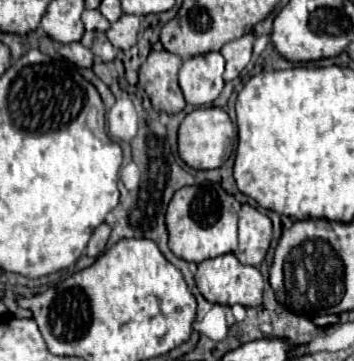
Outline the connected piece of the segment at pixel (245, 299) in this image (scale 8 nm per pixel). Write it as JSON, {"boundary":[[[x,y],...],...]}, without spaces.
{"boundary":[[[232,253],[206,259],[198,265],[196,285],[206,301],[220,303],[220,305],[244,305],[244,307],[258,307],[262,303],[262,289],[264,279],[256,267],[242,265]]]}

